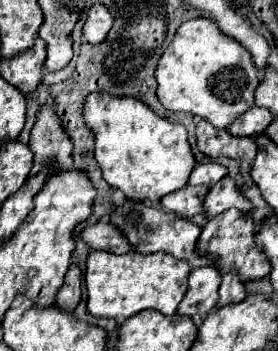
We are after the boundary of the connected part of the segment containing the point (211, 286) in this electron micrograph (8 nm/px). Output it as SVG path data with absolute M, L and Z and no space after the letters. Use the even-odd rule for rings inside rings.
M203 266L191 272L189 276L189 292L179 304L181 316L205 316L209 314L219 300L219 284L221 272L215 266Z

